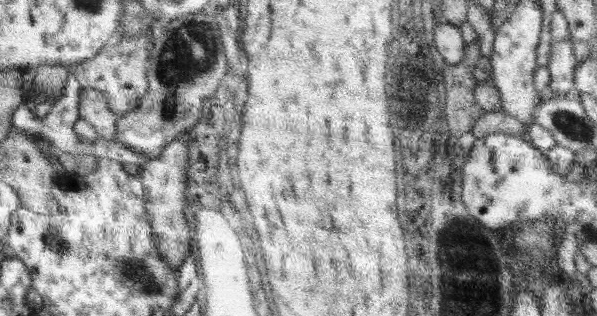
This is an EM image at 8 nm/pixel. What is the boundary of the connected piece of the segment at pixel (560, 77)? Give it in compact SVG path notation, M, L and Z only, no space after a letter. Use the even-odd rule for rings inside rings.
M568 38L551 43L550 59L547 68L550 72L549 87L544 96L564 97L574 88L575 69L578 64L573 52L573 42Z

